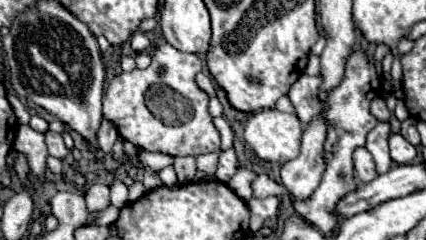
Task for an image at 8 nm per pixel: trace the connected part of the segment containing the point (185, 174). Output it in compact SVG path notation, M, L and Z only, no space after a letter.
M187 155L187 157L175 157L175 163L173 163L175 171L177 171L177 177L181 183L187 183L195 177L197 173L197 165L195 165L195 157L193 155Z

